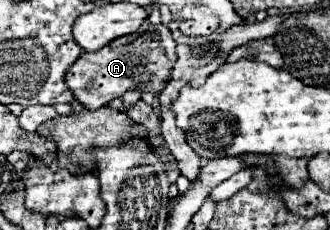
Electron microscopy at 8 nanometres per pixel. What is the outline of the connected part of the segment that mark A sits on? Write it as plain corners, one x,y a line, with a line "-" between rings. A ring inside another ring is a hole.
151,24
147,32
135,32
129,36
115,38
113,42
99,48
97,52
83,52
77,58
77,62
67,70
65,84
73,92
75,100
89,110
97,110
109,104
113,98
123,96
131,88
159,94
165,88
165,84
171,80
171,70
177,60
175,46
177,44
167,26
-
133,36
145,36
145,46
143,46
145,48
143,52
147,54
147,58
143,58
145,68
141,68
141,52
135,52
133,48

